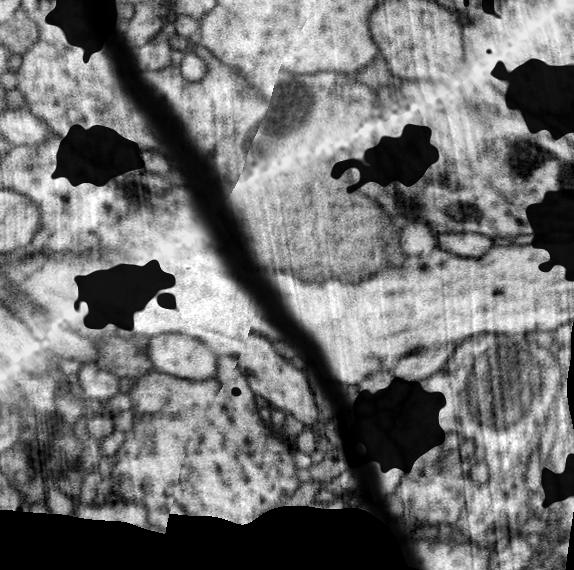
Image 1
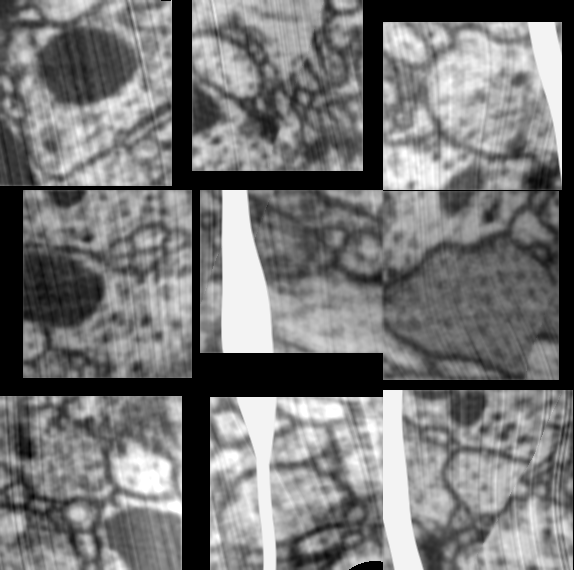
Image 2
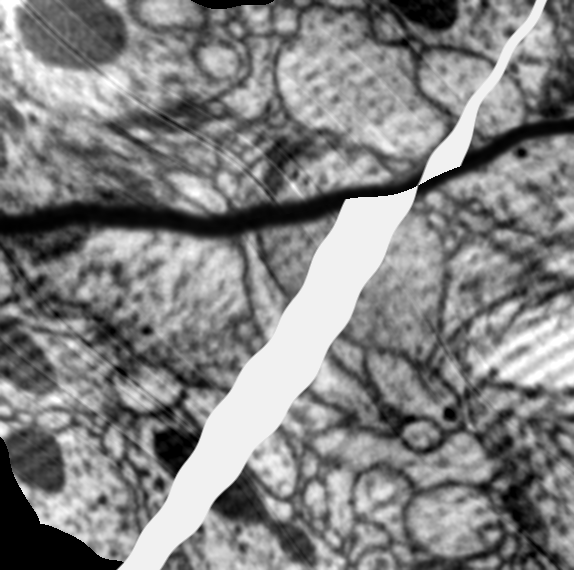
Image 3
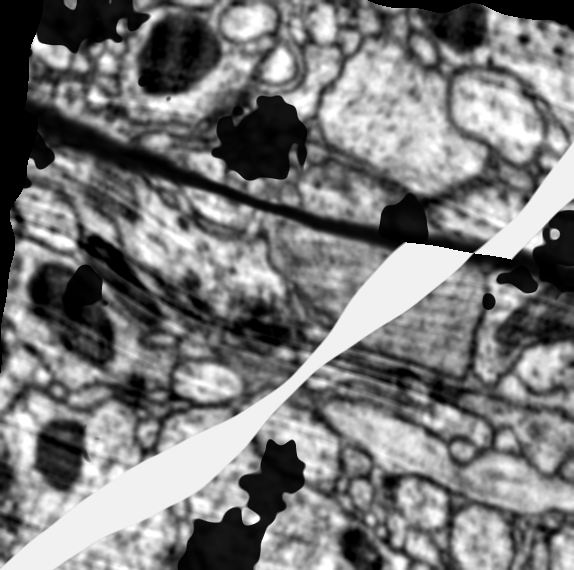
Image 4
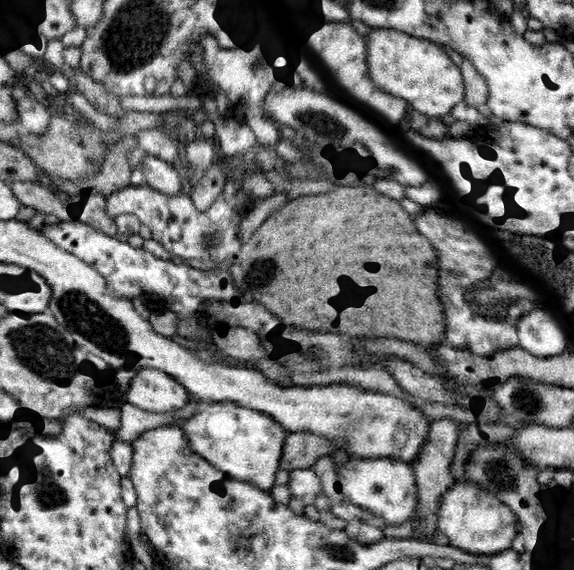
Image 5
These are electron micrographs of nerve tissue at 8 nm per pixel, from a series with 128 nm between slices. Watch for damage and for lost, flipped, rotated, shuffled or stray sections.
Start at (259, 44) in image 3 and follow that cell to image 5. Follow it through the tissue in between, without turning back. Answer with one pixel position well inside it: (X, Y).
(249, 72)

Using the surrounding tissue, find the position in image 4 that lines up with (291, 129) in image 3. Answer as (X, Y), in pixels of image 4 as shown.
(319, 139)

